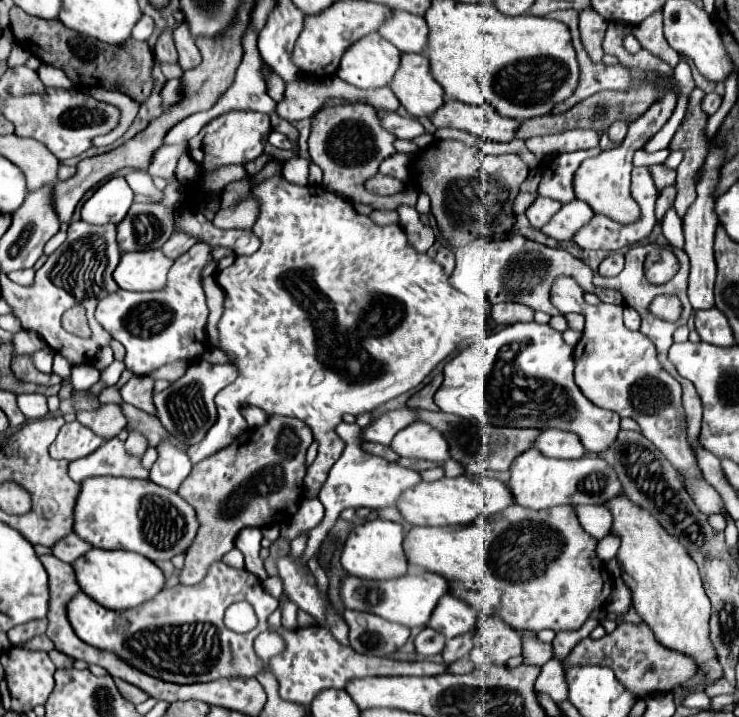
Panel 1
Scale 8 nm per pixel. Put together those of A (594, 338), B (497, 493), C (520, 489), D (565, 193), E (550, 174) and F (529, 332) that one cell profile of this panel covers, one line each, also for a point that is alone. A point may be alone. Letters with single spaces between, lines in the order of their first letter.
A
B
C
D E
F

